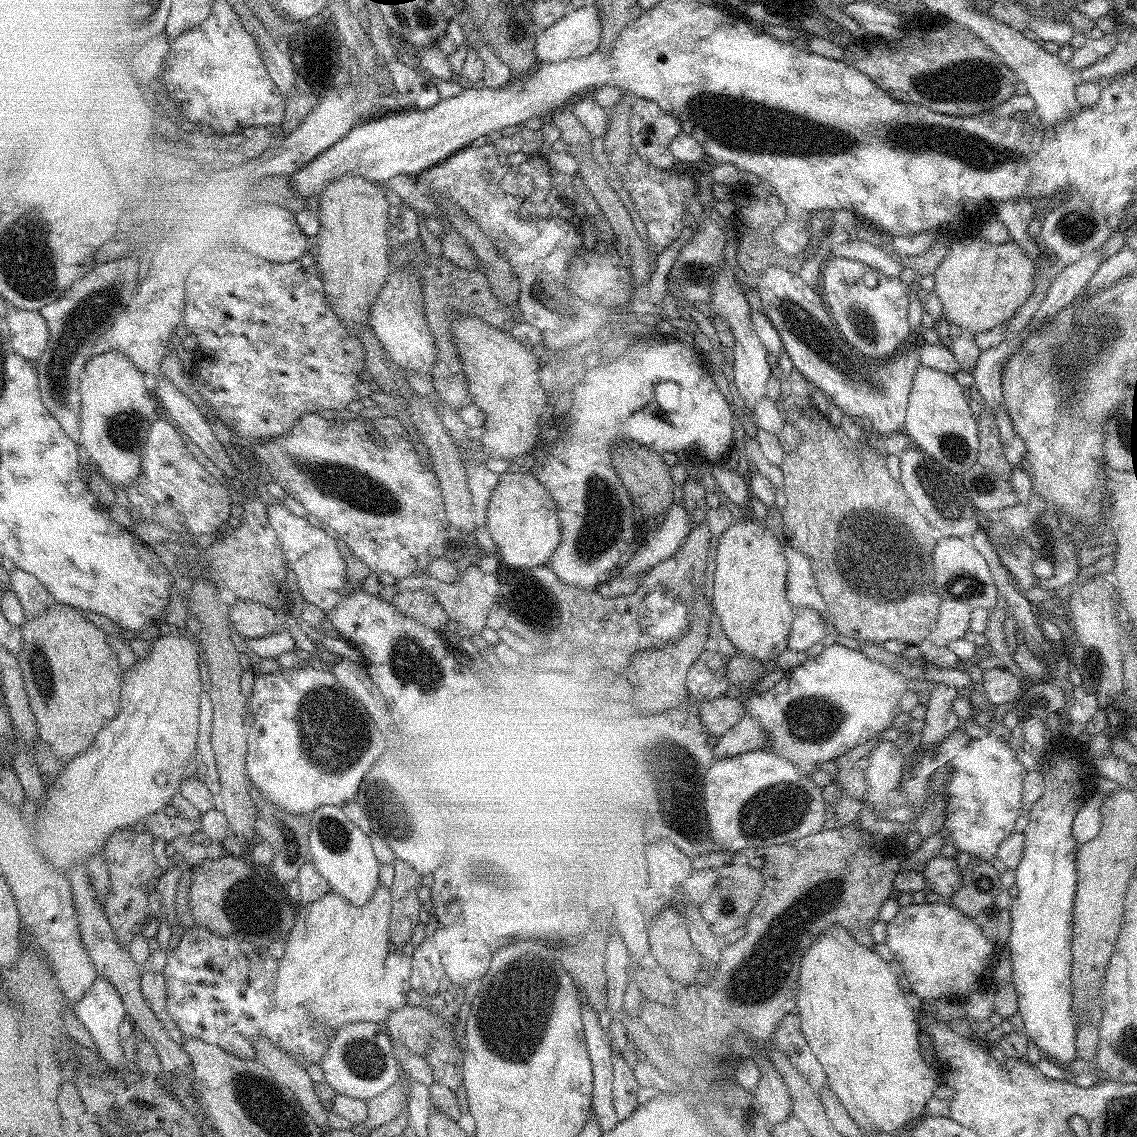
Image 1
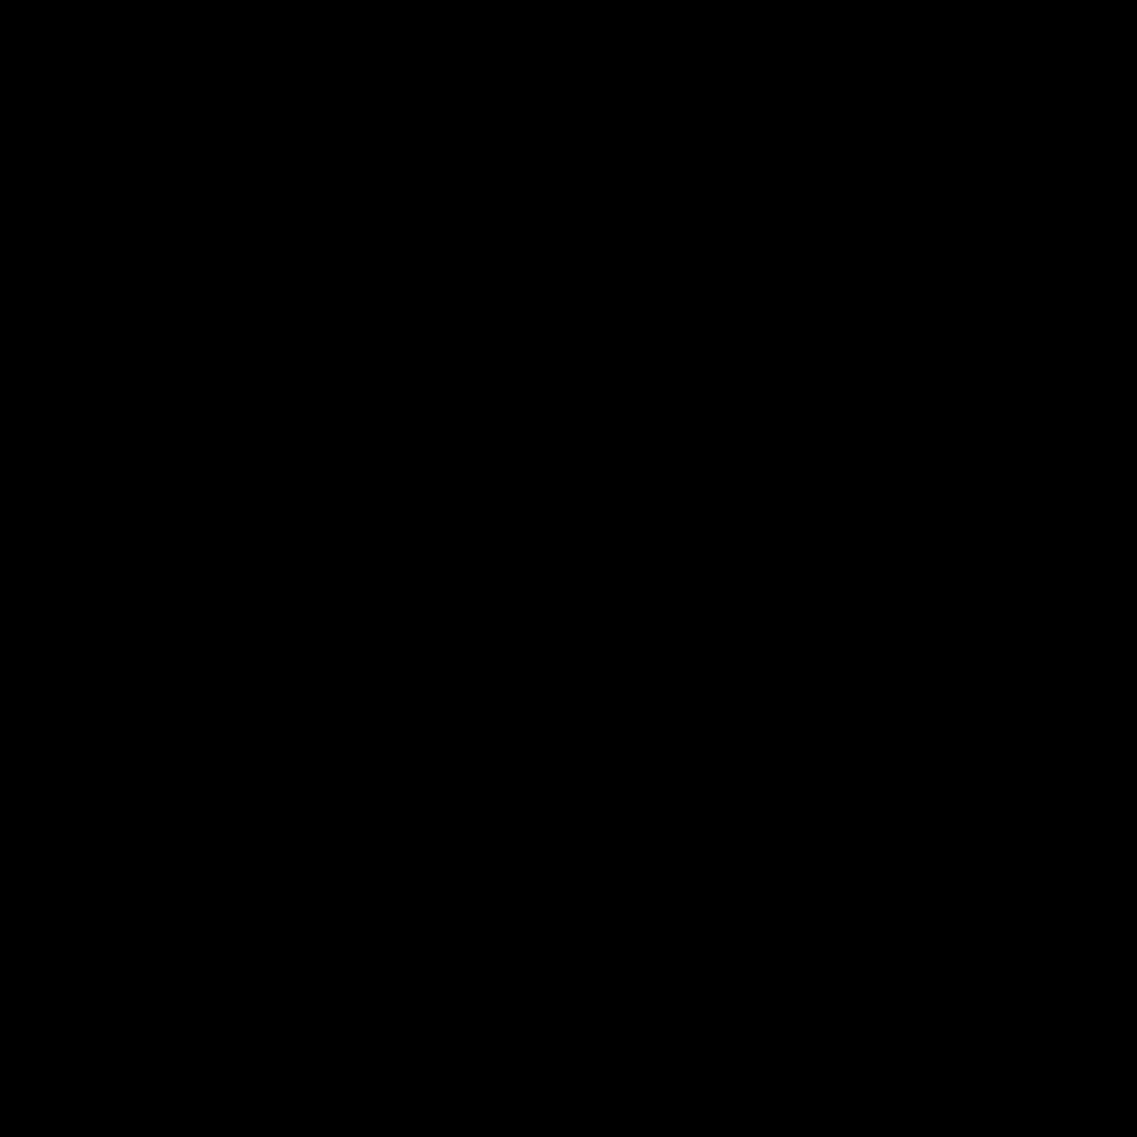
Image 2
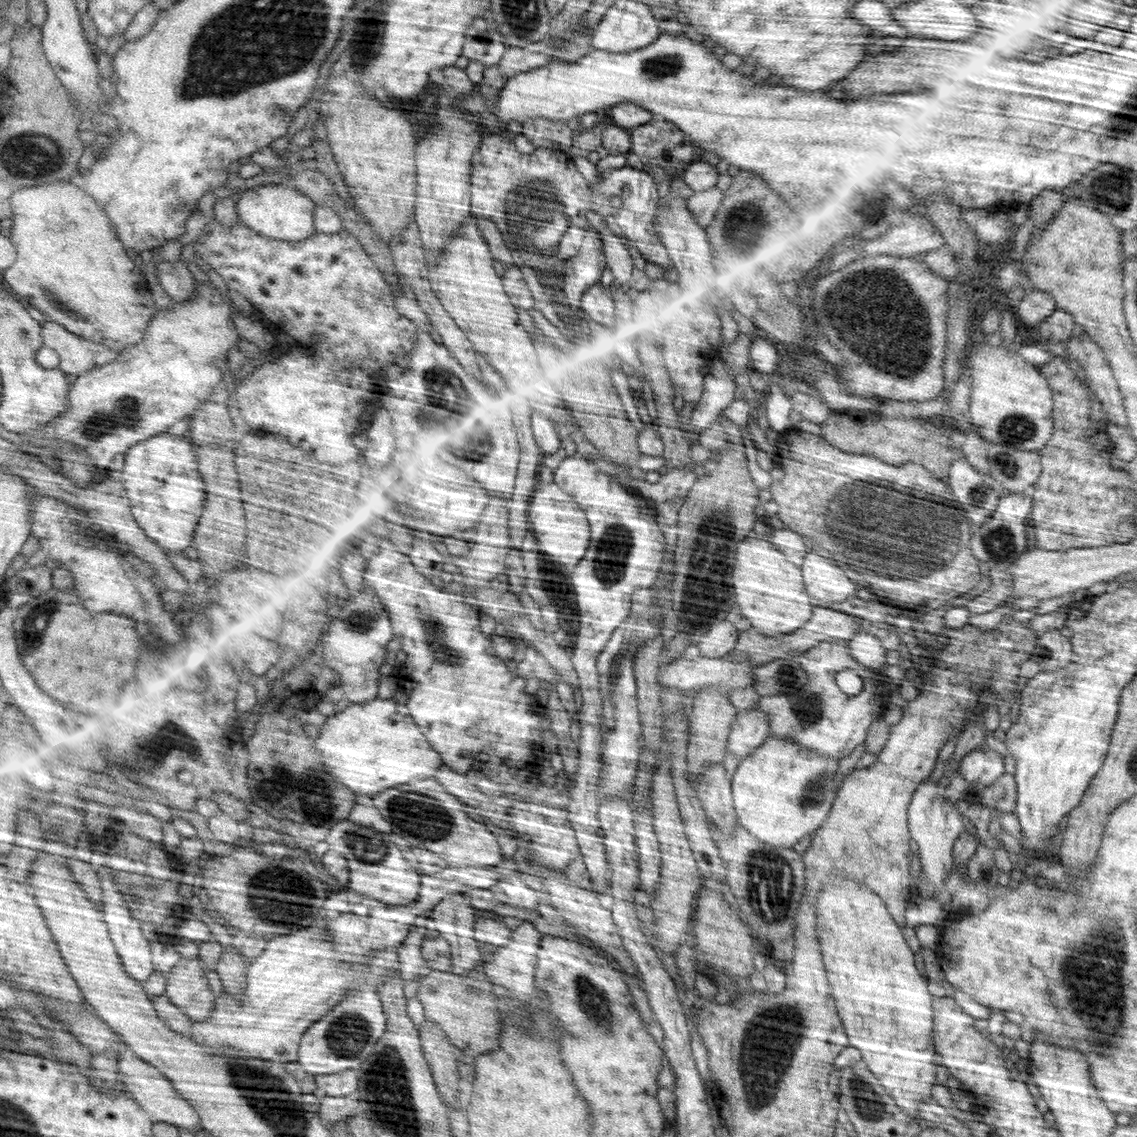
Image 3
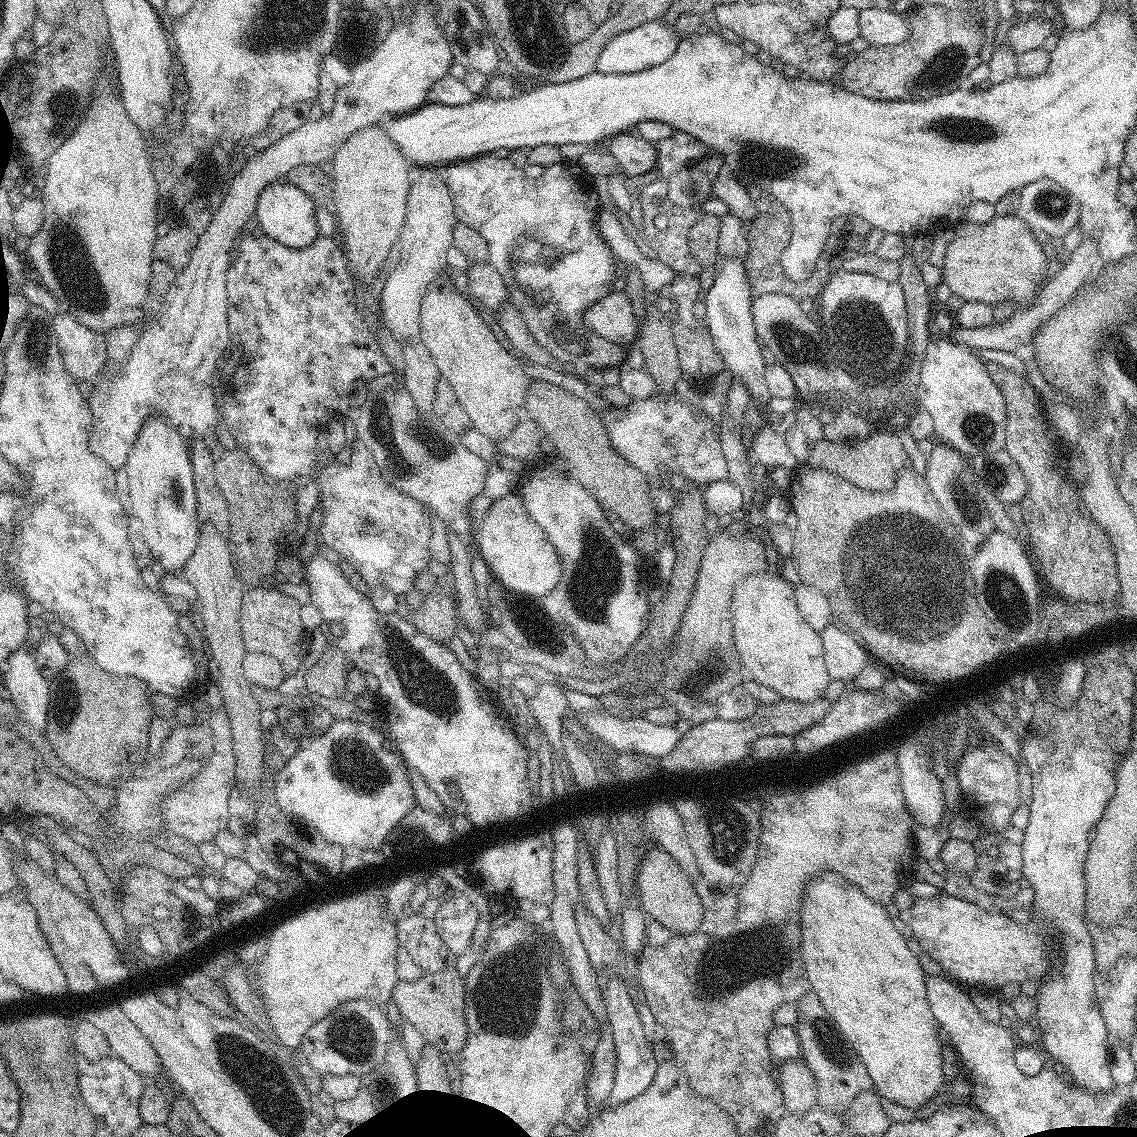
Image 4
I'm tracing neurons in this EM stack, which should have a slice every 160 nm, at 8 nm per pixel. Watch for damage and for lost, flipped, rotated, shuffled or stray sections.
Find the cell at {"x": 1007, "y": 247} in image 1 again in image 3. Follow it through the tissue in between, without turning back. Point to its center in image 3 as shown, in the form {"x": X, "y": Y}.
{"x": 1076, "y": 254}

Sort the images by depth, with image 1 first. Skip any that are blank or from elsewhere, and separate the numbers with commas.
1, 4, 3

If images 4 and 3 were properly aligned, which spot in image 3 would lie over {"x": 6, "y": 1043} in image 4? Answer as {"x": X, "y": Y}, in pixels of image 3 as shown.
{"x": 14, "y": 1083}

